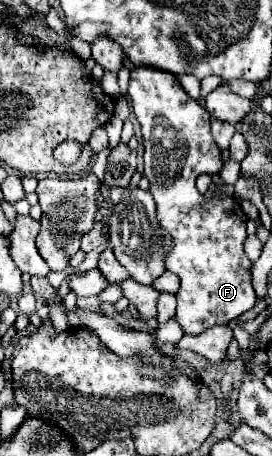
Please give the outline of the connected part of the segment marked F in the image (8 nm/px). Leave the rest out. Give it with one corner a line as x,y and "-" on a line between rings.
138,66
132,72
128,96
132,100
132,110
136,120
140,122
142,142
144,142
144,176
150,182
150,194
156,200
156,220
168,232
174,242
172,252
166,256
166,270
180,276
180,290
176,292
176,322
180,324
182,332
186,334
200,334
216,324
230,324
230,320
242,316
256,304
256,294
252,288
252,262
244,252
246,234
246,214
242,212
240,204
234,198
210,198
206,200
198,190
194,180
200,174
218,176
224,162
222,150
210,136
210,116
206,108
202,108
196,100
192,100
176,78
168,72

